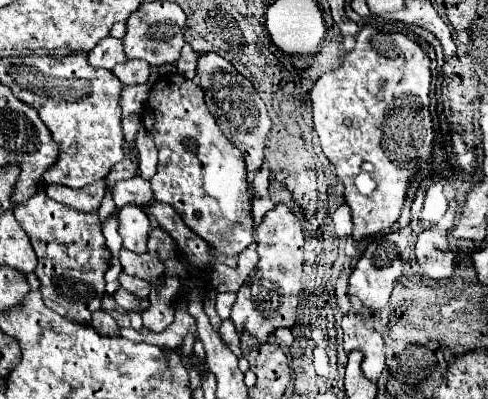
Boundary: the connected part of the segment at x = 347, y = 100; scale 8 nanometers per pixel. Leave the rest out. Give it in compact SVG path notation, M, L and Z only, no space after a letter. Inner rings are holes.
M365 26L359 30L357 44L345 56L343 64L337 70L325 72L311 90L315 130L319 134L325 156L335 166L337 176L345 184L345 202L351 206L353 214L353 238L373 238L379 232L389 232L399 218L409 186L413 184L415 192L421 180L433 178L439 172L427 166L427 162L431 160L431 146L435 136L433 120L429 114L429 64L431 62L423 48L411 38L401 36L399 32L383 32L379 28ZM361 162L371 162L375 166L375 172L371 176L377 182L377 188L371 196L361 196L353 184L355 176L361 170Z

